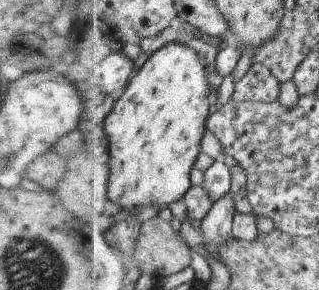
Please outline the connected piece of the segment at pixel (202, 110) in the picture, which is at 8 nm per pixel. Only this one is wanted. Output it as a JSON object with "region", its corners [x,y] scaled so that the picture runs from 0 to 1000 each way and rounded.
{"region":[[[542,145],[486,179],[461,221],[436,241],[335,403],[329,462],[345,483],[345,576],[351,586],[342,683],[389,721],[436,710],[498,710],[508,724],[542,697],[580,690],[599,634],[599,593],[633,528],[636,483],[665,400],[661,262],[649,248],[649,207],[618,169]]]}

